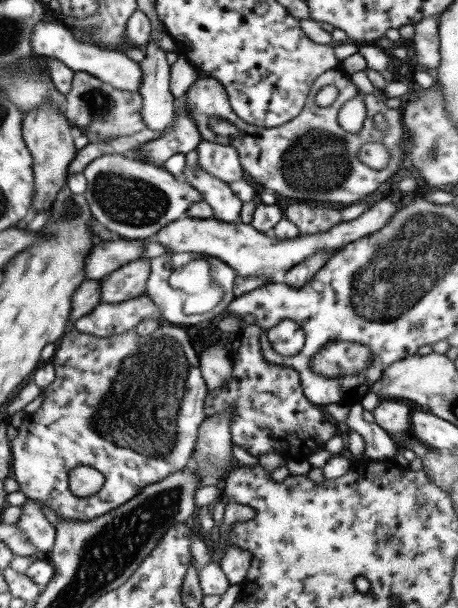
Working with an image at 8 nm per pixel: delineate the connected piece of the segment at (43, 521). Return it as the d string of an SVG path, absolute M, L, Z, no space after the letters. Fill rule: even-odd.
M28 500L21 507L22 513L16 526L36 548L36 555L47 557L56 539L56 528L49 523L40 501Z

